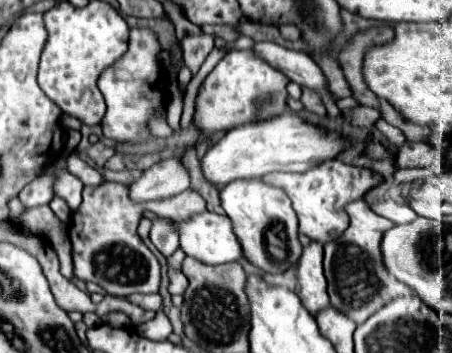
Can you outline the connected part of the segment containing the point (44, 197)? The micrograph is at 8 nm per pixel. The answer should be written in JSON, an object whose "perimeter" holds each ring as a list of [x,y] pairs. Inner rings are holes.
{"perimeter":[[[42,175],[38,179],[34,179],[32,183],[28,183],[20,193],[18,193],[20,203],[30,209],[30,207],[38,207],[38,205],[48,205],[52,201],[52,193],[50,193],[50,175]]]}

